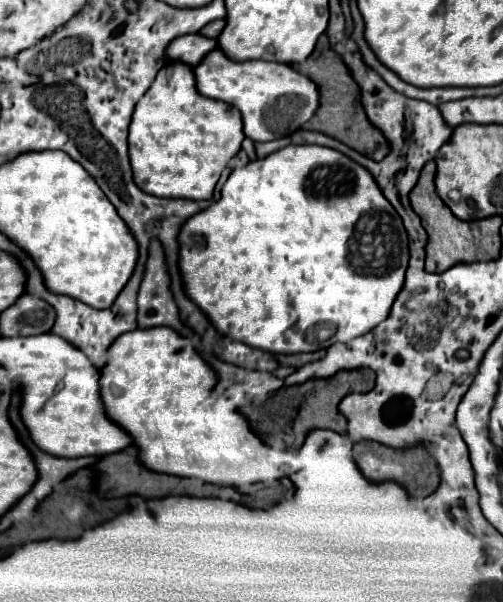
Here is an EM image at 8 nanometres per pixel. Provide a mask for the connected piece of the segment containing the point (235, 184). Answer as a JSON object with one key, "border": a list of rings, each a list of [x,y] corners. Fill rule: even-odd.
{"border":[[[288,145],[270,153],[264,159],[256,159],[240,169],[234,169],[222,187],[222,197],[208,209],[196,213],[186,221],[178,235],[178,241],[180,241],[180,271],[188,297],[210,317],[210,321],[216,325],[220,333],[230,335],[246,345],[254,345],[258,349],[274,353],[318,351],[320,347],[326,349],[338,341],[348,343],[372,331],[378,323],[382,323],[390,315],[392,303],[404,285],[404,275],[410,259],[408,231],[402,225],[402,217],[384,197],[374,177],[344,153],[322,145]]]}

